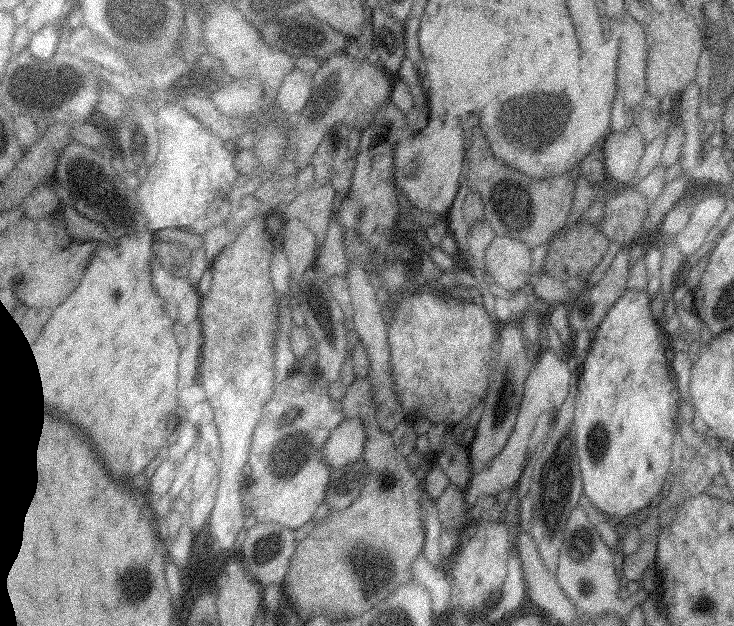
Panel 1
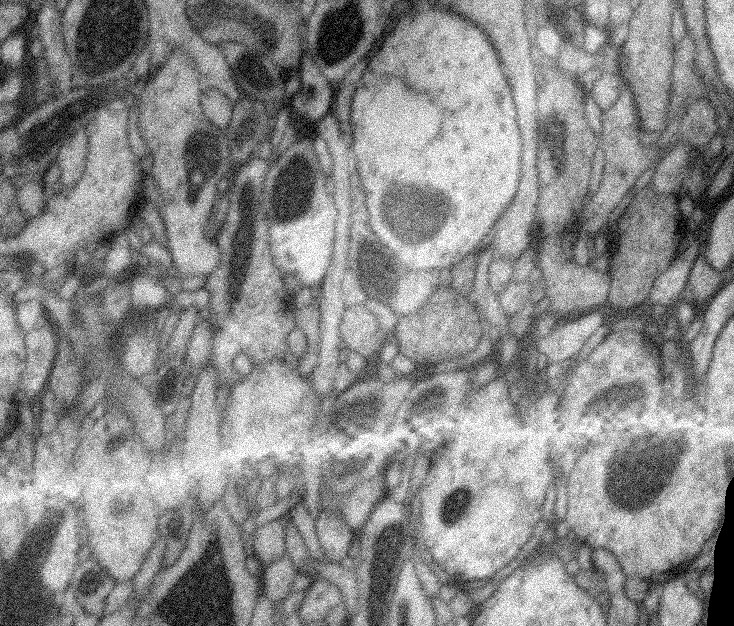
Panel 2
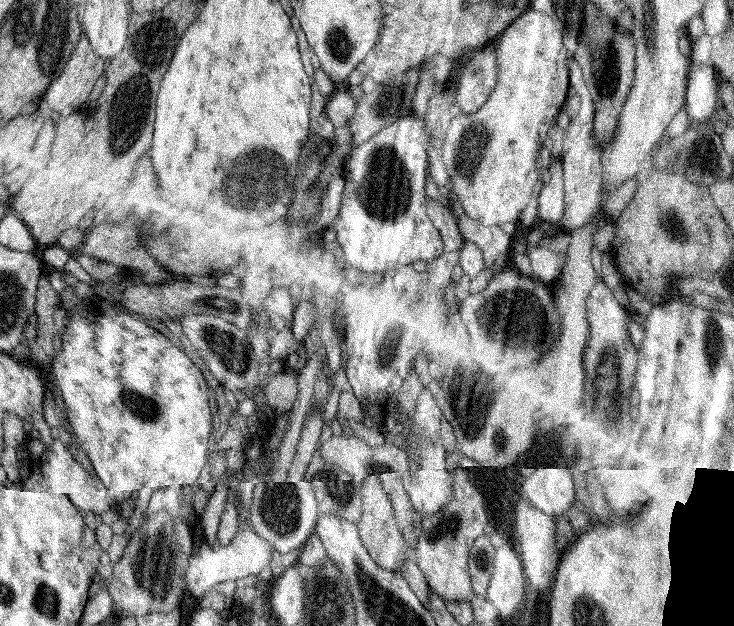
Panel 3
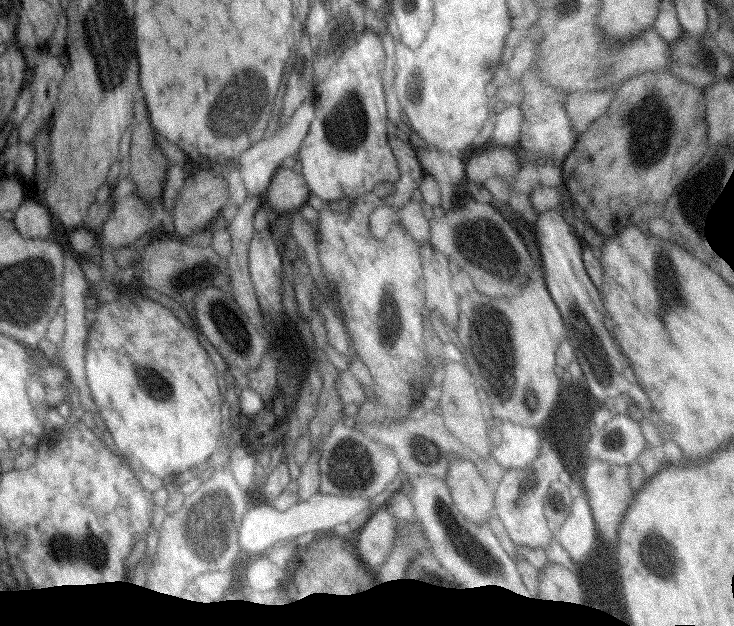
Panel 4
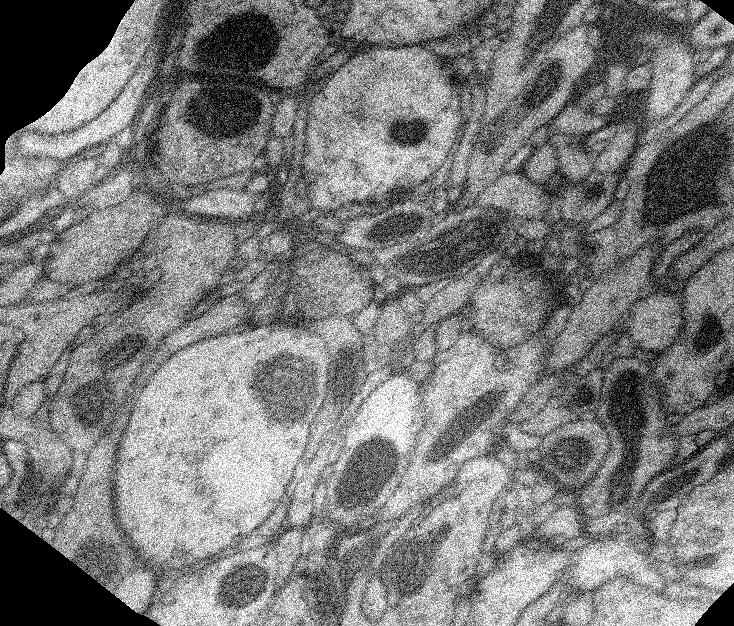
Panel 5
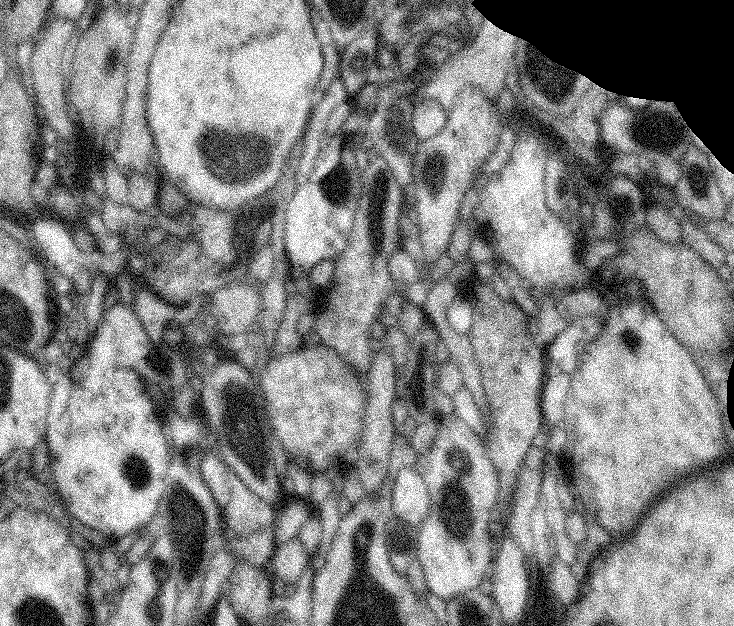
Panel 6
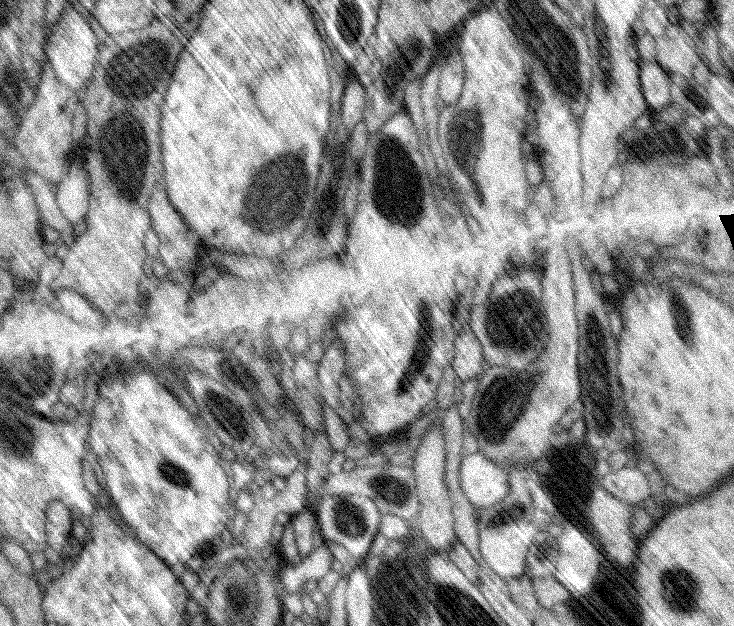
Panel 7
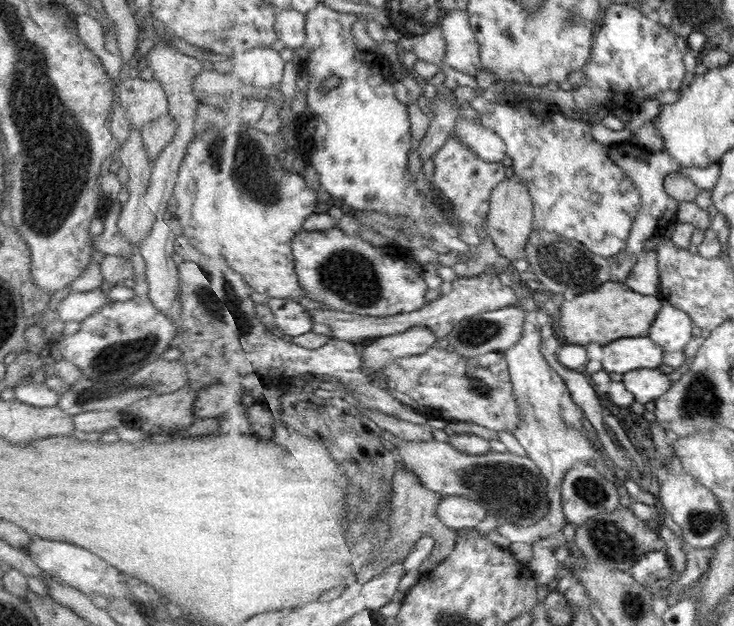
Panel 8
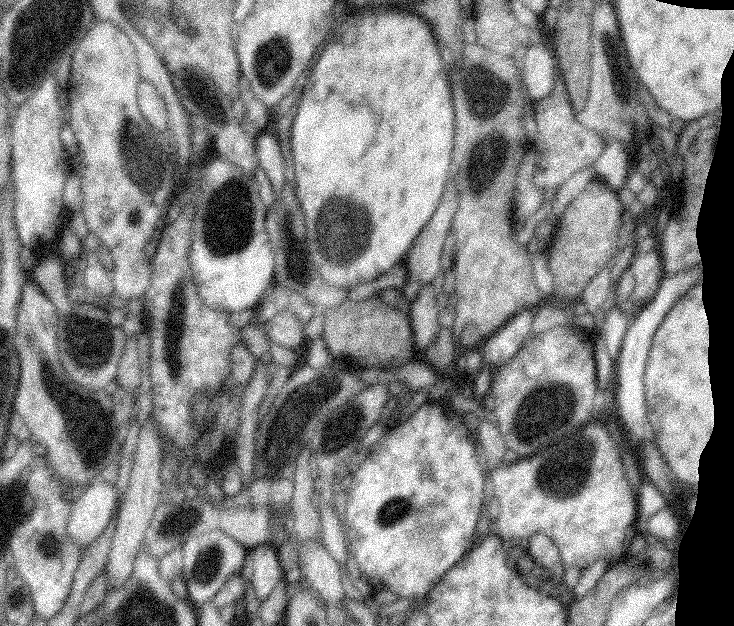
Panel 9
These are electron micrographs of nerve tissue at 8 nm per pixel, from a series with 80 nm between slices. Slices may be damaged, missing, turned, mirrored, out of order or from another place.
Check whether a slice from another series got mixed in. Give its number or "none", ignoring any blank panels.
8

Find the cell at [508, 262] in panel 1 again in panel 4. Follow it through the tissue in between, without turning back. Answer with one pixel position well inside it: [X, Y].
[286, 191]

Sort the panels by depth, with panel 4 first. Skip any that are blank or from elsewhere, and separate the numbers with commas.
4, 3, 7, 9, 5, 2, 6, 1

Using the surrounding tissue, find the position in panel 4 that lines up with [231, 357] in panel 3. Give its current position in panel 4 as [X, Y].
[230, 341]

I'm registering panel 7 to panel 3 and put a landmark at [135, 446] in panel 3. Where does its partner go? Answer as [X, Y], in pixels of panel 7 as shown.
[169, 506]

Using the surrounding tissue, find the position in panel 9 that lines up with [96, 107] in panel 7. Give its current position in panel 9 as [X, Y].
[513, 120]

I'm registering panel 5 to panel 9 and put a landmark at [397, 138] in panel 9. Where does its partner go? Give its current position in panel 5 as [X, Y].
[195, 427]

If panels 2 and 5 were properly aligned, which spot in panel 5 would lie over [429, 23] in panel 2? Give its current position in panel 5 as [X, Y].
[157, 550]

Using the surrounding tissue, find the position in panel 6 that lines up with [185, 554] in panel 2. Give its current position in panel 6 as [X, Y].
[391, 569]

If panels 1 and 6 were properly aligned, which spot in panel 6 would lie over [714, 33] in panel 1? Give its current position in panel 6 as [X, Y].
[54, 55]

